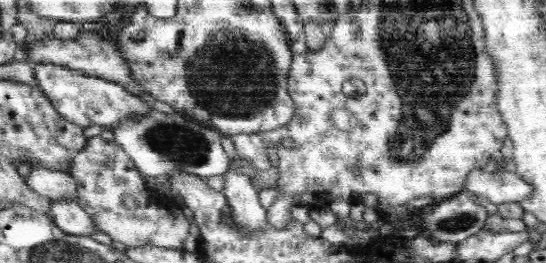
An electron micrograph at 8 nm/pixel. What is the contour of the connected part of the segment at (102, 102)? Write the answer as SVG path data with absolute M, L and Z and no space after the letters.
M36 63L32 66L39 89L54 106L57 115L68 123L75 123L83 128L90 125L114 126L124 119L136 121L138 117L146 117L150 113L148 104L142 98L130 93L119 83L98 76L88 76L82 71L53 63Z

